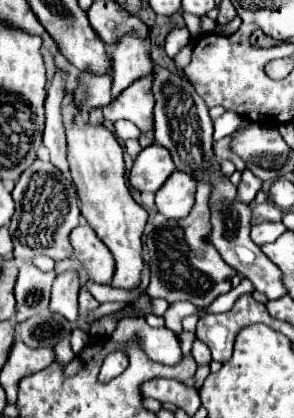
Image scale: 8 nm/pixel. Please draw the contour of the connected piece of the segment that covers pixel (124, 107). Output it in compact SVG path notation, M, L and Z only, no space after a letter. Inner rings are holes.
M151 75L127 87L113 103L103 107L103 115L107 121L115 123L119 119L127 119L135 123L141 133L149 133L153 129L153 93L151 93Z

